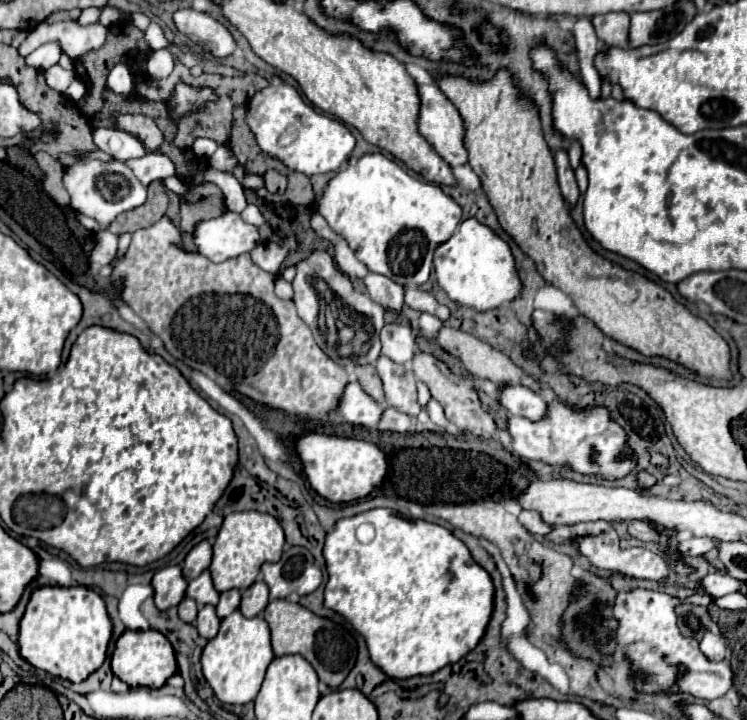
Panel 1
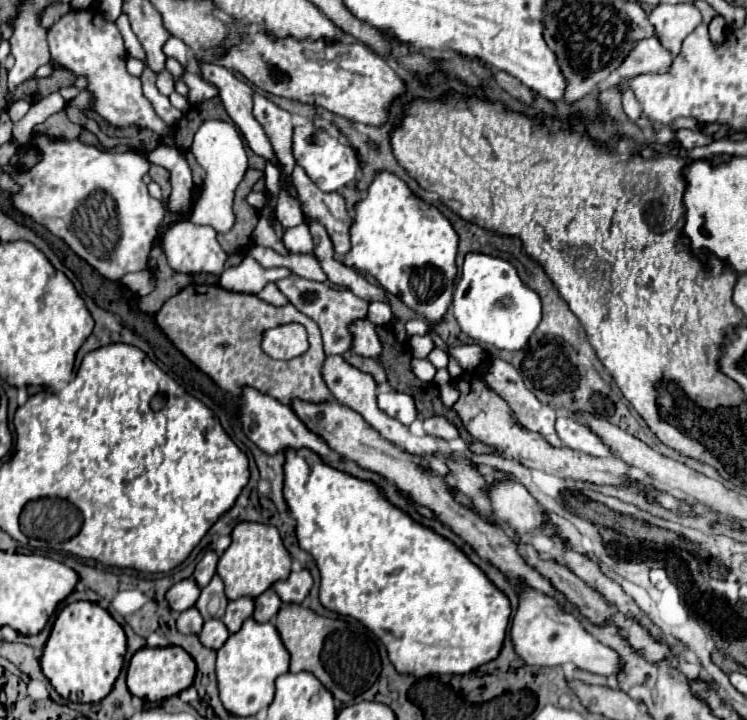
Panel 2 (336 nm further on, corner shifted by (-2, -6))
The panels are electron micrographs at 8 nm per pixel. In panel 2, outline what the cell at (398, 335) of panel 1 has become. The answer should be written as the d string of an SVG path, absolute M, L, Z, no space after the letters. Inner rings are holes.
M414 358L412 360L412 372L422 382L432 382L434 380L434 374L436 374L436 368L430 364L430 360L418 360L418 358Z

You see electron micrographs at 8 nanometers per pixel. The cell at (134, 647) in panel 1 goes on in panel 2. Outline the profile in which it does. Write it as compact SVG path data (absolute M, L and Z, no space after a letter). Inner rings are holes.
M166 646L166 648L142 648L138 650L128 666L128 688L132 696L138 696L148 702L162 702L170 696L180 694L182 690L190 688L196 676L196 662L192 656L178 648L178 646Z

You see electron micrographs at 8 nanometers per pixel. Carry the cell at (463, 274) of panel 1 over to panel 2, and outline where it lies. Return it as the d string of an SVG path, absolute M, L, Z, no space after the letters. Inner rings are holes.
M468 254L464 260L462 274L456 284L454 304L452 304L454 318L458 320L464 334L468 334L476 342L492 344L500 350L516 352L524 350L530 342L532 332L538 328L542 320L540 312L540 298L534 290L530 290L520 276L516 274L514 266L506 260L492 258L486 254ZM502 296L510 296L512 304L506 310L498 310L494 304Z

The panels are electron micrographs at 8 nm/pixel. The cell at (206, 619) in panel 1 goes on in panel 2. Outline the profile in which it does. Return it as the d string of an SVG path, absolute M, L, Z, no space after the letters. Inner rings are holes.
M208 620L204 622L204 628L200 632L200 640L206 648L212 648L212 650L218 650L224 646L224 642L228 640L230 632L228 628L224 626L222 620Z

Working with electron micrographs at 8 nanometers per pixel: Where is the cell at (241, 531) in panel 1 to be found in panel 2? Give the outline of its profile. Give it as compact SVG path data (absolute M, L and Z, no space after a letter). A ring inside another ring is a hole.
M240 522L232 532L232 544L220 556L218 576L224 580L228 600L236 600L242 596L258 598L266 592L274 582L286 580L290 574L290 554L284 548L280 534L274 526L256 524L256 522Z

